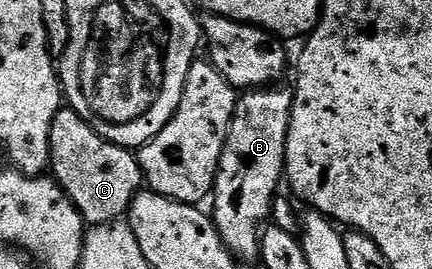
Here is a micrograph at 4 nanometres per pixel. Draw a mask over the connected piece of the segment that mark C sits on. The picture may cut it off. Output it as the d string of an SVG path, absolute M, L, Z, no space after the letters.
M62 107L54 115L48 151L51 176L89 226L123 218L129 202L141 192L142 174L137 154L98 135L70 107Z

